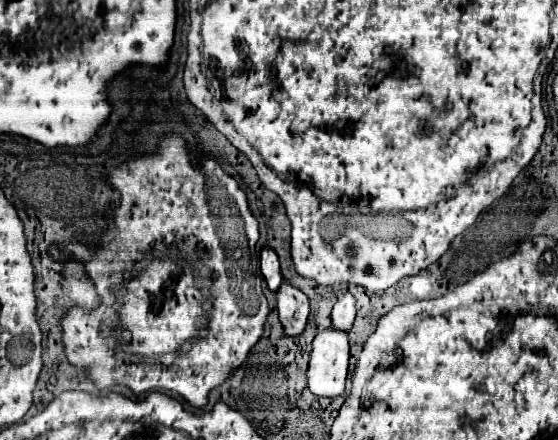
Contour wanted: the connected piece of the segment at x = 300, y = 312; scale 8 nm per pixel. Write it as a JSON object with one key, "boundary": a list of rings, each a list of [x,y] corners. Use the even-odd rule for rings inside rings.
{"boundary":[[[284,278],[278,292],[276,292],[276,300],[278,300],[278,312],[280,312],[280,322],[284,326],[284,332],[288,336],[302,334],[302,330],[306,326],[308,312],[310,312],[306,294],[300,292],[298,288],[294,288]]]}

